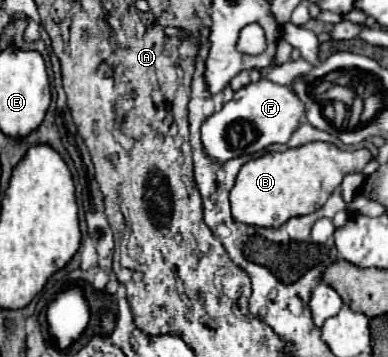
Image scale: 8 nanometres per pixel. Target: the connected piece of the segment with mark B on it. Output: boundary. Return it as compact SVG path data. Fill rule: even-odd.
M310 142L310 144L298 146L298 148L288 148L284 152L270 152L270 154L264 154L260 158L254 158L254 160L246 162L240 168L236 184L230 190L232 216L238 222L244 222L244 224L250 224L250 226L276 228L276 226L284 224L288 218L292 218L292 216L302 216L302 214L316 212L328 200L328 196L342 184L342 178L346 174L362 172L362 168L370 160L372 160L372 154L370 154L368 148L348 152L348 150L336 148L334 144L328 144L328 142Z

